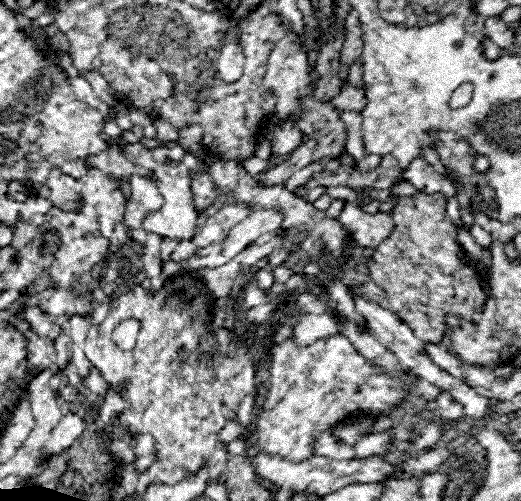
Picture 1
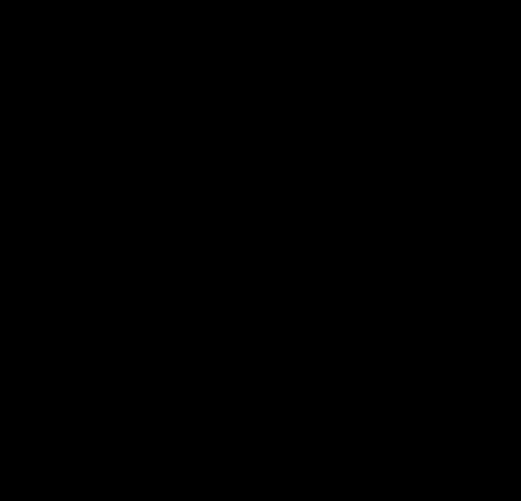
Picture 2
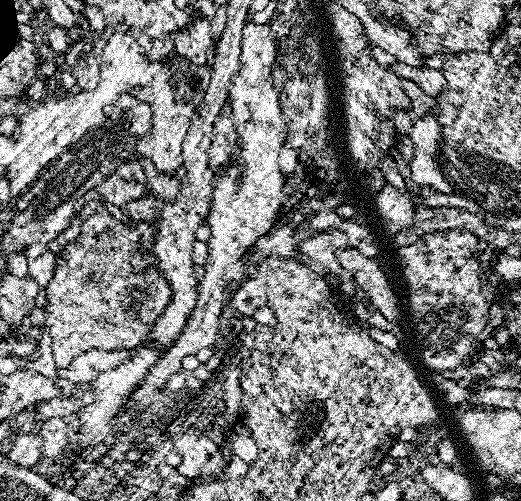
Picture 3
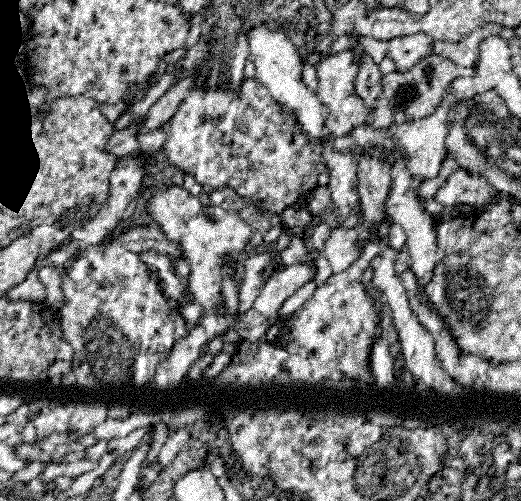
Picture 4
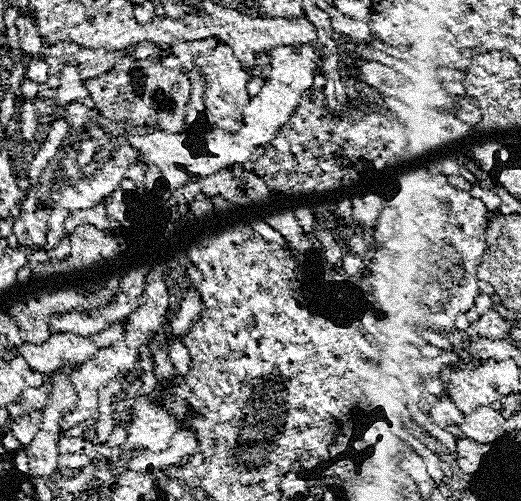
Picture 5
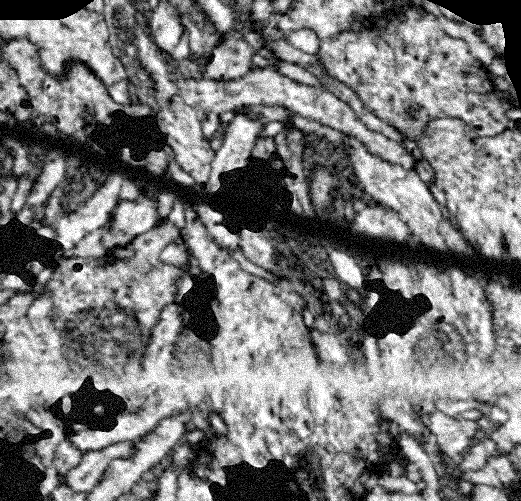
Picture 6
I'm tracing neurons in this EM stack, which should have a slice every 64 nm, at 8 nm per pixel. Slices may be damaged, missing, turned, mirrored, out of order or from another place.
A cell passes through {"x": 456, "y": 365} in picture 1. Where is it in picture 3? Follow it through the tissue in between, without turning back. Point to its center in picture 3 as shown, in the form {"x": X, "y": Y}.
{"x": 82, "y": 370}

